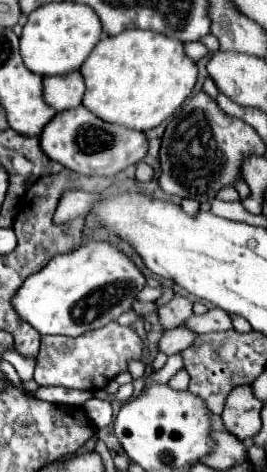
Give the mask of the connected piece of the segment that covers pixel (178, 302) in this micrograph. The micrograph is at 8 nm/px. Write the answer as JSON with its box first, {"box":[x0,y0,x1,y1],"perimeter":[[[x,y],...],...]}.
{"box":[158,295,192,331],"perimeter":[[[176,295],[172,301],[168,301],[166,305],[162,305],[158,309],[158,319],[160,319],[160,325],[164,331],[180,327],[190,317],[192,317],[192,303],[180,295]]]}

